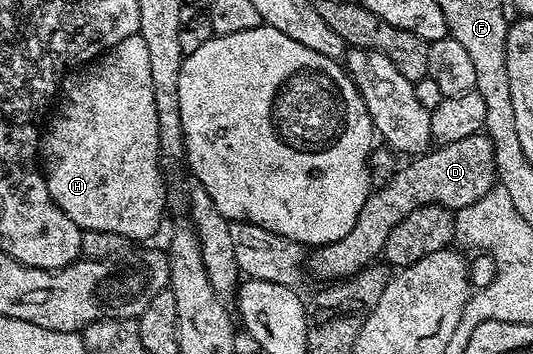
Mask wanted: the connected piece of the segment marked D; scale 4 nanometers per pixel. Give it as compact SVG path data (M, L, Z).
M484 133L464 137L460 141L452 141L435 146L433 149L420 154L409 160L407 167L399 166L395 175L388 185L378 190L371 190L370 195L364 201L360 213L356 217L356 225L340 241L326 243L323 247L317 248L313 252L314 263L318 266L320 274L326 278L326 281L341 281L350 278L351 275L361 271L362 268L370 266L385 252L388 233L408 217L416 209L424 205L440 205L451 209L461 209L480 201L489 191L493 191L496 186L498 174L496 173L496 153L492 149L492 141Z

